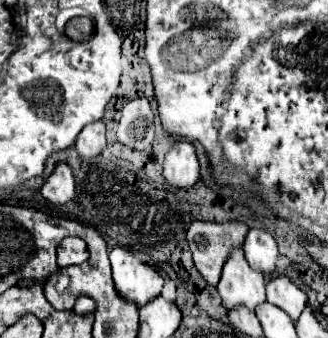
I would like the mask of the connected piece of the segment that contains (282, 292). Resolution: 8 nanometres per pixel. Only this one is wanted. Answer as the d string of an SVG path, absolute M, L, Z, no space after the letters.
M283 274L273 276L271 280L267 280L265 290L267 290L267 302L285 310L293 322L299 318L299 314L305 308L307 294L299 286L295 286L287 276Z

